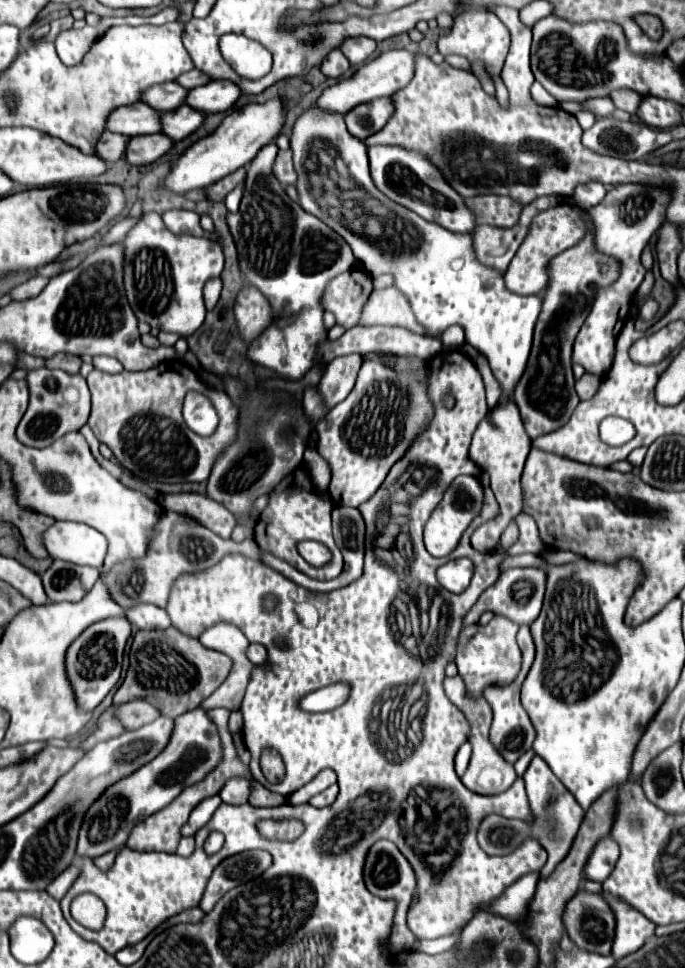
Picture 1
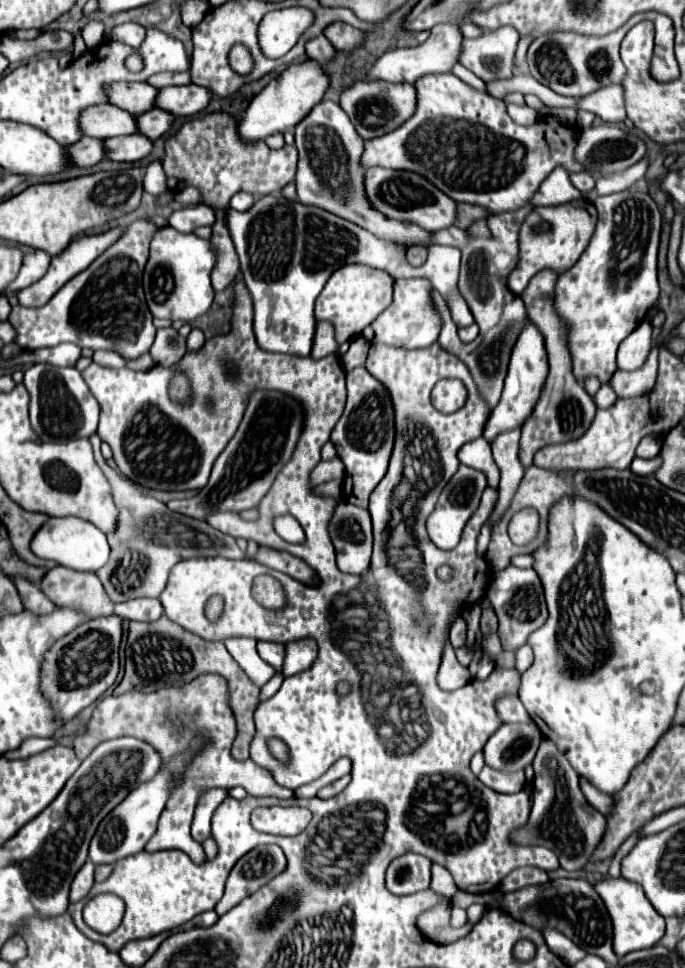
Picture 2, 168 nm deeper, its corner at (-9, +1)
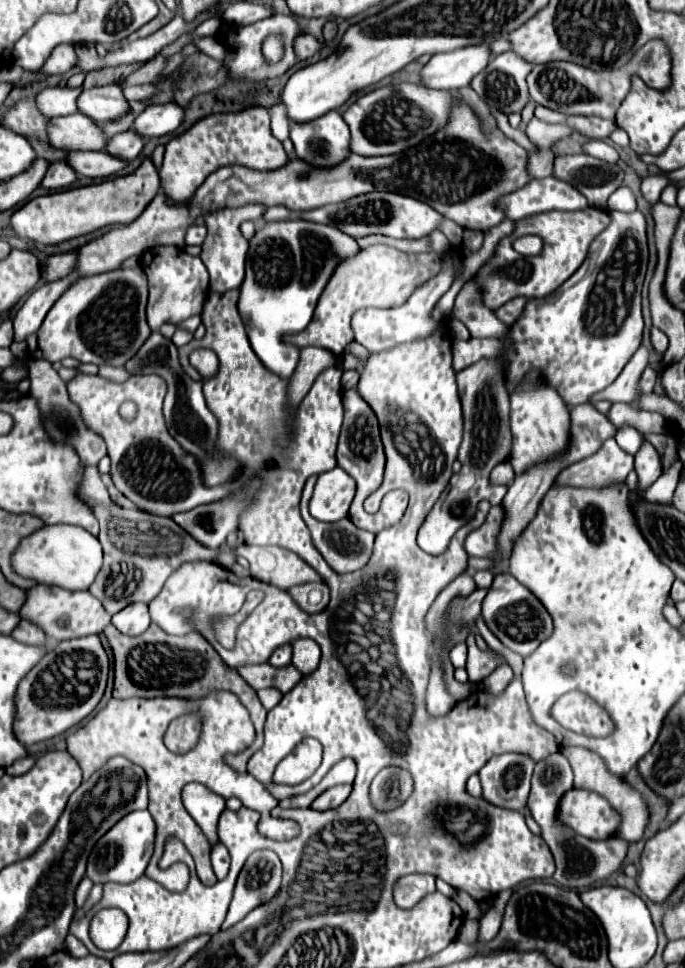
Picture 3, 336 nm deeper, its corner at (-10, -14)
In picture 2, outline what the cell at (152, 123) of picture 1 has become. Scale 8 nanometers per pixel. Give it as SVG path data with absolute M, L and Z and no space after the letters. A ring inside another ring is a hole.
M113 103L95 105L93 109L85 109L81 115L81 129L89 137L117 137L117 135L131 135L137 133L137 117L125 109L119 109Z

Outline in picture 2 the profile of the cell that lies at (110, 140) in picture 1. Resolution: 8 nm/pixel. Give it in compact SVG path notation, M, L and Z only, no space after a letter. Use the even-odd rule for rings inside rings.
M83 137L77 145L71 145L69 151L77 157L77 167L89 167L105 159L105 141L95 137Z

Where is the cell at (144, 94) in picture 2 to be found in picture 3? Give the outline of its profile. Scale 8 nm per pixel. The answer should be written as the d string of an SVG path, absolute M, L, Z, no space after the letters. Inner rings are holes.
M100 86L100 88L84 88L76 100L78 112L86 114L96 122L114 120L122 116L128 108L126 98L122 96L120 86Z

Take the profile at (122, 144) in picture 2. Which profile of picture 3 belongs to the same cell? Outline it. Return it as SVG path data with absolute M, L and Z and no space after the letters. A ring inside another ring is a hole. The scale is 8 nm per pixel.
M76 150L76 152L68 152L66 162L82 176L88 178L104 178L104 176L112 176L118 170L122 170L126 166L126 162L108 156L106 152L90 152L90 150Z

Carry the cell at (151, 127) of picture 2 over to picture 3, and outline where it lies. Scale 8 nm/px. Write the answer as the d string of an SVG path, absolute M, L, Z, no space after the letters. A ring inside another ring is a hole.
M128 130L128 132L122 132L118 136L112 136L108 142L106 142L106 152L110 156L116 156L120 160L134 160L140 150L144 146L144 138L140 138L136 132Z

